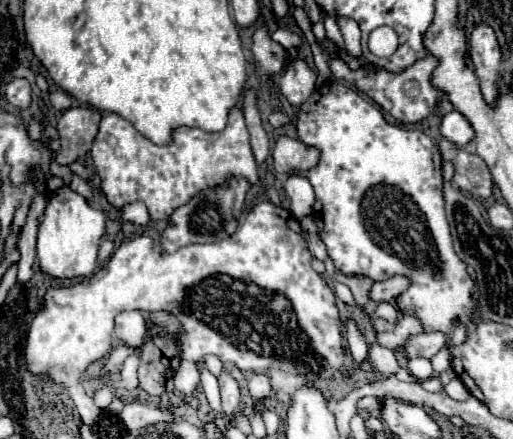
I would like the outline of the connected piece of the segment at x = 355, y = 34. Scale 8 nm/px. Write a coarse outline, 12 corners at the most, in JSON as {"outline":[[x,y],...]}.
{"outline":[[335,16],[349,54],[361,58],[361,28],[351,18]]}

